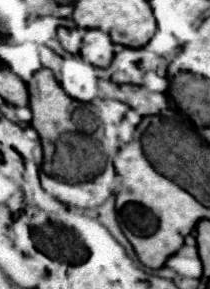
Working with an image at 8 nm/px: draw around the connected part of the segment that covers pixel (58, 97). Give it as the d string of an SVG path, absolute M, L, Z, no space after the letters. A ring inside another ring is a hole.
M39 69L33 75L31 81L31 109L33 109L33 121L31 127L39 133L41 143L43 143L43 151L45 151L45 161L43 161L43 171L51 173L51 161L55 155L55 141L59 139L61 133L71 131L71 115L75 111L75 101L63 91L63 87L57 83L57 79L53 77L51 69Z

